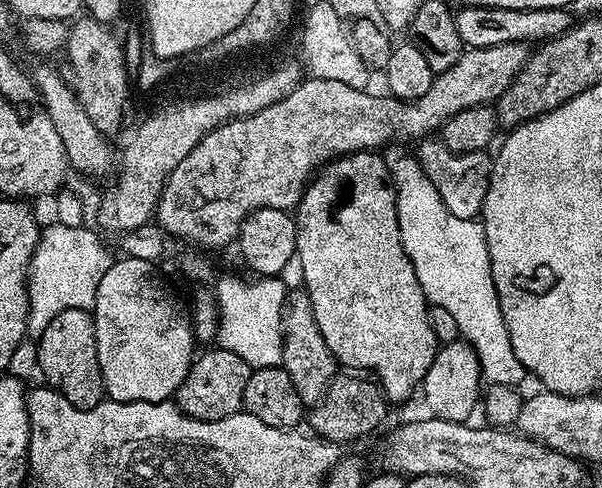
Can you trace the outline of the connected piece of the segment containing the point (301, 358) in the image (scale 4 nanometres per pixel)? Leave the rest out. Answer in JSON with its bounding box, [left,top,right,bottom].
[281,289,339,408]

